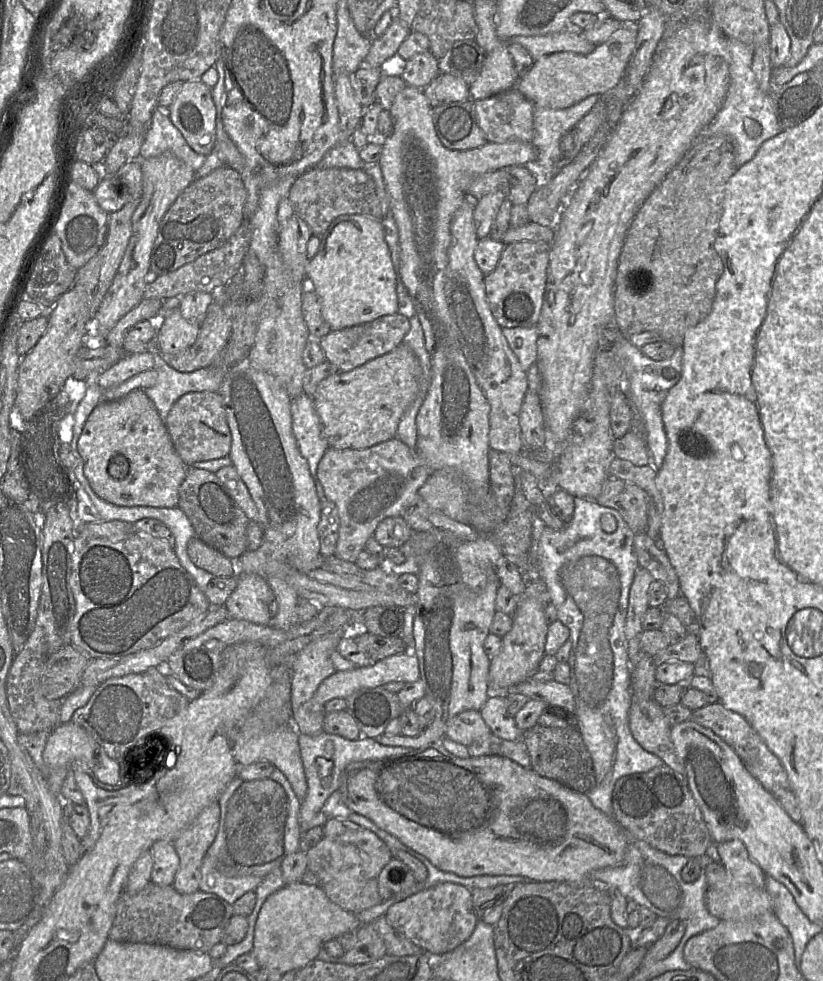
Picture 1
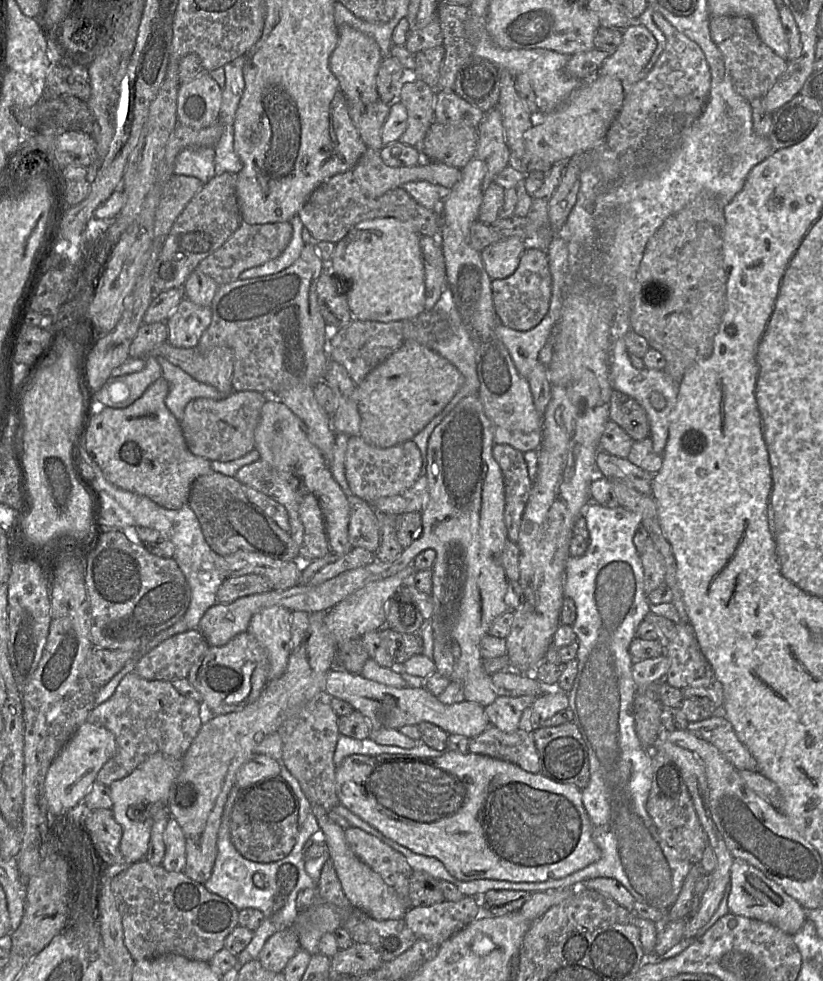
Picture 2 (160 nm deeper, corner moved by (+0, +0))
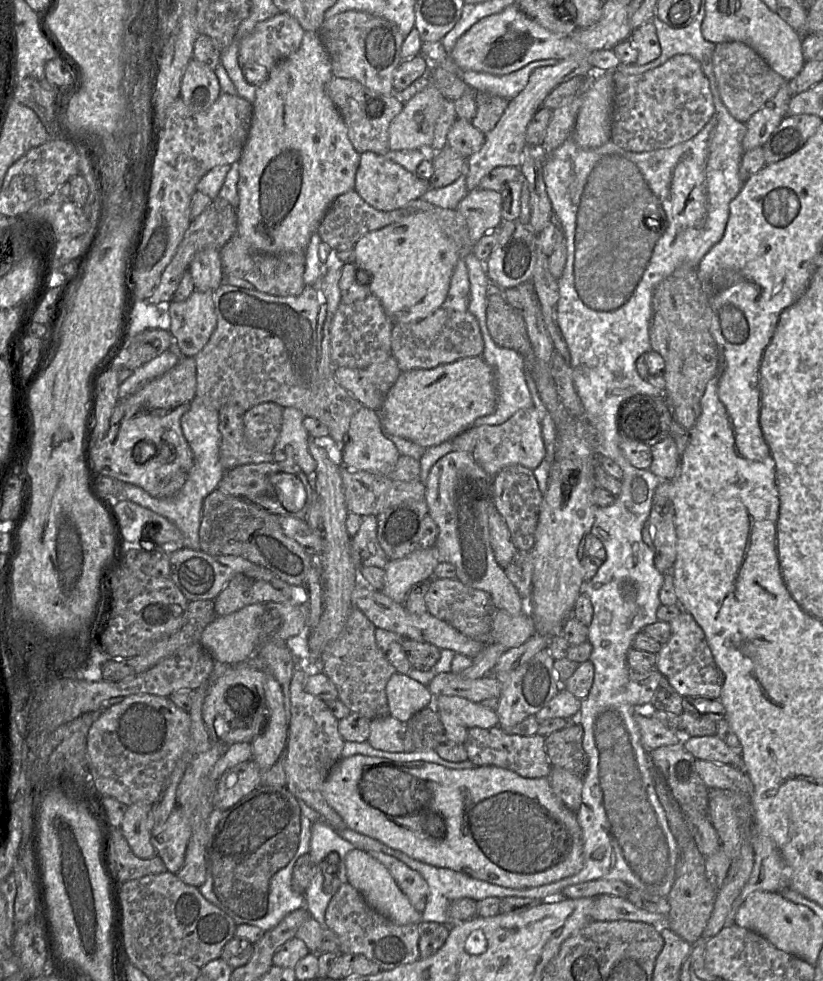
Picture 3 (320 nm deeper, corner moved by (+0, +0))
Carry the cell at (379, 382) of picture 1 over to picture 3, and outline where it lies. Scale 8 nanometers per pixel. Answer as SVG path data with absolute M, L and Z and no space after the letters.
M470 356L430 369L402 371L380 408L381 426L386 433L413 441L425 448L450 441L475 425L478 418L492 414L497 404L494 371L479 356Z

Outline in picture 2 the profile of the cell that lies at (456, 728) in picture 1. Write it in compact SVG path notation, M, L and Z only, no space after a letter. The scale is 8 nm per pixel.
M333 668L328 673L322 694L328 698L338 698L347 702L355 711L366 717L373 731L399 730L405 725L417 726L422 722L428 722L440 727L448 734L459 734L471 739L491 725L484 712L484 707L478 703L463 701L444 704L438 700L437 696L429 693L423 687L396 688L387 686L340 668Z

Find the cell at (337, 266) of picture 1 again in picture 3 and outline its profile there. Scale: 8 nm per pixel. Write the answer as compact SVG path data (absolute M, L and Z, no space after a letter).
M420 212L365 234L353 247L355 264L371 275L369 289L394 322L429 316L444 303L451 276L461 258L455 243L430 215Z

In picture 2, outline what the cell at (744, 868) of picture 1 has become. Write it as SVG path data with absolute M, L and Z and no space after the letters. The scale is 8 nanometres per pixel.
M734 859L730 869L729 913L768 922L793 936L807 920L807 911L783 888L744 860Z

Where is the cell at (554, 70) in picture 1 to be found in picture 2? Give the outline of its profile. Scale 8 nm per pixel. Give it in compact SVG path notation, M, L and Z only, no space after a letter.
M634 23L622 30L622 42L612 54L609 54L596 72L596 75L609 75L619 79L624 95L638 81L650 72L643 70L657 47L657 41L652 33L643 25Z

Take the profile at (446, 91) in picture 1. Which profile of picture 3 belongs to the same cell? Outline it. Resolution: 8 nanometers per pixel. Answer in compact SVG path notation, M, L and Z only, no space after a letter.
M457 118L447 134L447 146L465 159L479 151L484 134L471 121Z

